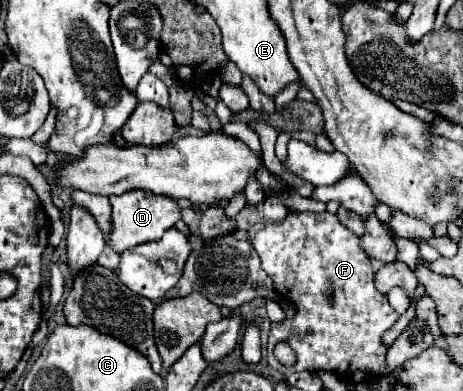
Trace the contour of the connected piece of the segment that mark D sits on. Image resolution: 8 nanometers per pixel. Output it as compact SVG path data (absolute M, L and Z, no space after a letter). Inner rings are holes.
M131 190L121 196L113 196L109 200L113 204L113 212L111 212L111 230L105 236L105 240L107 240L107 246L113 248L117 254L123 254L125 250L129 250L141 242L159 240L163 236L163 232L169 230L181 218L177 202L173 198L155 196L145 190Z

